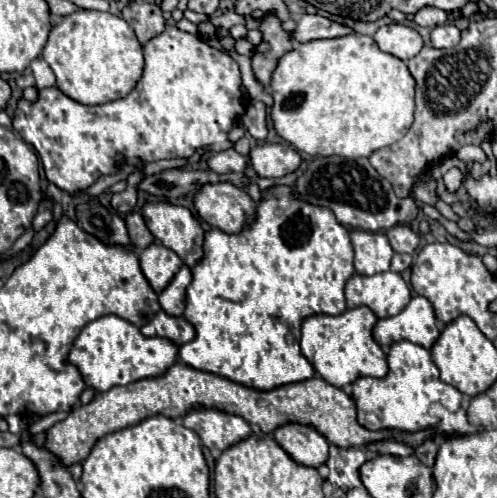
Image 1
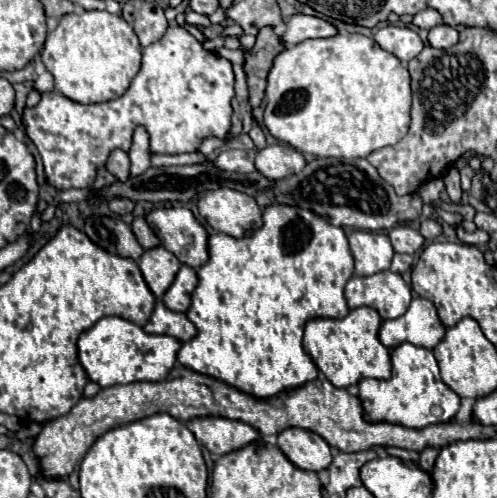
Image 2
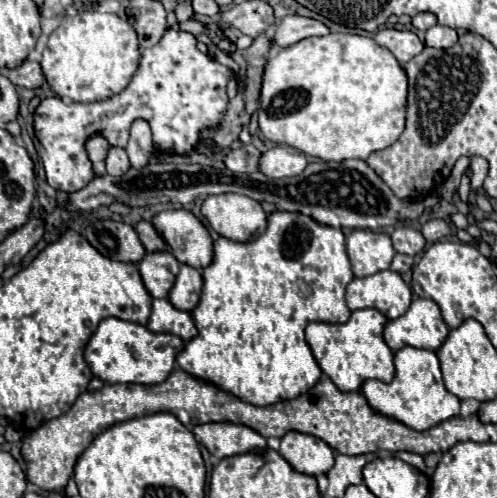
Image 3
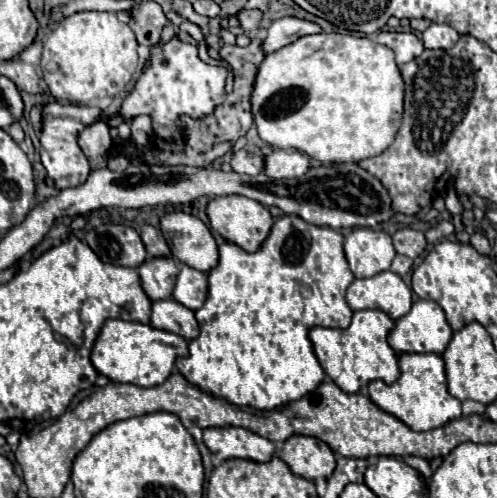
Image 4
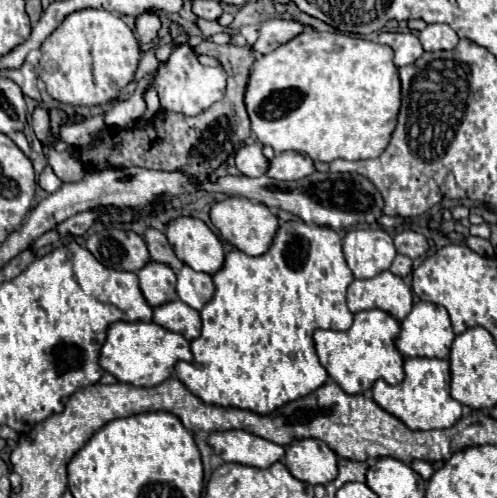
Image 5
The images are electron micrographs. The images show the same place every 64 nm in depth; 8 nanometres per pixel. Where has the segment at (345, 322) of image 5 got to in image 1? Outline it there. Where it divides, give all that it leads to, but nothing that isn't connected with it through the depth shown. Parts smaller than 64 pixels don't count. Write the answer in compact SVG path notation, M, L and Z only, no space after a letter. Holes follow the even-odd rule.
M276 186L272 188L268 194L264 194L262 202L258 204L258 218L256 222L242 230L240 234L224 234L222 230L214 228L206 234L206 240L204 240L204 258L192 268L192 282L186 290L186 312L184 312L184 318L196 328L196 338L190 340L188 344L180 346L180 360L196 370L204 370L204 372L210 372L210 374L216 374L216 376L222 376L222 378L228 378L236 384L242 384L242 386L248 386L248 388L254 388L254 390L260 390L260 392L268 392L268 390L274 390L274 388L280 388L280 386L286 386L286 384L294 384L294 382L302 382L302 380L310 380L316 372L312 368L312 364L304 358L304 354L300 352L300 328L302 328L302 322L314 314L332 314L332 316L338 316L338 314L344 314L346 312L346 300L344 300L344 284L346 280L354 274L354 250L352 250L352 244L350 244L350 238L348 238L348 230L336 222L336 218L332 216L332 212L328 212L328 208L316 208L312 204L304 204L300 200L296 200L292 196L292 188L290 186Z

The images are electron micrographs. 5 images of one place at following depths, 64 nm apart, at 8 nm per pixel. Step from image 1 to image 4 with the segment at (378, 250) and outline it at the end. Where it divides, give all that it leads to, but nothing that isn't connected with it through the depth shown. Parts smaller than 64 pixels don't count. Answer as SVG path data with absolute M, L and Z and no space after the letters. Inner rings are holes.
M354 228L344 240L344 254L356 278L390 270L396 256L390 234L372 228Z

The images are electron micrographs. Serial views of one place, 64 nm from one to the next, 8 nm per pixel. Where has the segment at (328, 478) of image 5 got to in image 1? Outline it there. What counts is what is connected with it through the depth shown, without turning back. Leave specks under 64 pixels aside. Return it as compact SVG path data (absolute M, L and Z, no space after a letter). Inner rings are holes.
M286 424L274 432L274 440L302 466L318 468L328 460L326 438L310 426Z

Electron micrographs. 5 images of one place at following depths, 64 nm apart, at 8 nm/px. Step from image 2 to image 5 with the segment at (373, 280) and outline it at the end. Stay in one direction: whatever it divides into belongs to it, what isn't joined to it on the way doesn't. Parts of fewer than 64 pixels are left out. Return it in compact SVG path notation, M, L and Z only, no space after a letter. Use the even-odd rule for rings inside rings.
M388 270L370 280L354 280L348 286L348 310L354 314L380 308L402 322L410 314L412 304L412 290L400 276L394 276Z

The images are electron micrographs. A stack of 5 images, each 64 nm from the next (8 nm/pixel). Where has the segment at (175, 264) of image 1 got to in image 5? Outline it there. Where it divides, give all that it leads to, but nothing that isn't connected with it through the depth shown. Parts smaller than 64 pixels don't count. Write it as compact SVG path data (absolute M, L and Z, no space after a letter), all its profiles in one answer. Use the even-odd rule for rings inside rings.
M148 262L138 272L138 278L140 278L140 290L152 308L168 304L178 298L176 296L176 274L166 264Z

